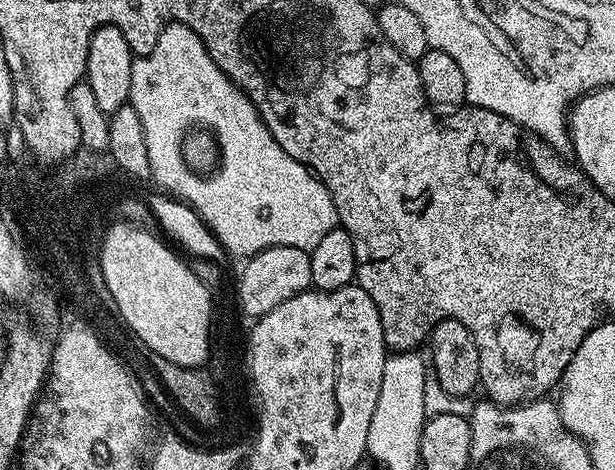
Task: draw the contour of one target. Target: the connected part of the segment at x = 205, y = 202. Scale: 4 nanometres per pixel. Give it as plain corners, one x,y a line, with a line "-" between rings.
174,22
168,24
162,29
161,36
157,38
155,45
150,47
148,55
139,55
134,58
131,65
131,93
128,103
135,109
135,113
139,113
139,122
143,125
143,138
147,141
147,161
152,182
157,182
156,186
162,192
192,207
230,256
258,255
267,247
294,247
309,251
315,245
319,245
323,233
331,233
331,229
338,226
337,210
324,182
318,179
305,164
295,161
295,157
287,154
275,141
275,137
271,137
267,125
259,117
253,103
225,76
223,69
215,65
215,61
207,53
201,38
187,25

